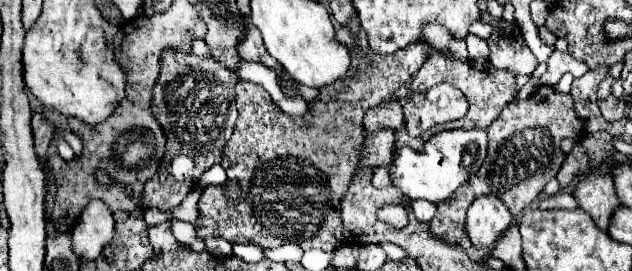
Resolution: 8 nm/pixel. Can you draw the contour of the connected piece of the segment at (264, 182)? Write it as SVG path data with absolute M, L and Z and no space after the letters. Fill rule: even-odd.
M336 26L336 40L348 48L350 54L350 68L344 78L336 80L336 84L322 86L320 94L308 102L308 112L300 118L284 114L270 98L270 94L252 82L238 80L236 84L236 108L238 108L238 120L234 126L232 138L222 148L222 168L228 174L226 182L236 182L240 186L238 200L230 200L222 186L208 186L202 192L202 198L198 202L200 218L196 220L198 236L224 236L230 244L260 244L262 248L280 248L282 242L296 242L302 246L302 250L324 250L332 252L338 246L342 246L342 218L340 218L340 202L350 186L350 180L356 172L356 164L360 160L360 140L364 140L362 134L362 118L364 112L372 106L378 106L384 100L402 100L402 106L406 117L406 127L410 136L420 136L428 128L440 124L458 120L466 114L468 102L464 94L453 85L435 85L429 92L414 94L410 92L412 76L420 70L420 64L430 54L436 54L436 50L428 44L412 44L412 48L404 48L404 52L396 52L396 56L380 56L370 52L364 30L358 34L352 34L344 26ZM358 52L364 54L364 58L358 58Z

